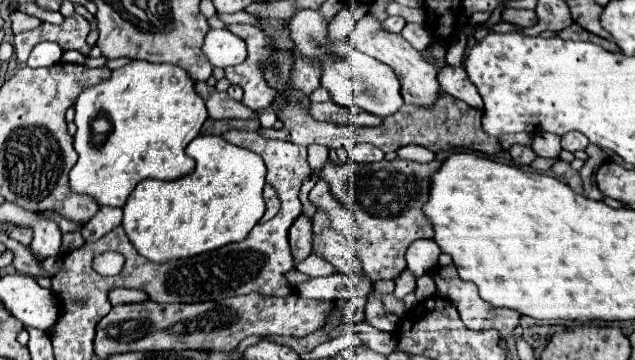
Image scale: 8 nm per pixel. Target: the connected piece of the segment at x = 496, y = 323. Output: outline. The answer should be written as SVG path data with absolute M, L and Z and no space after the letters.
M450 263L450 265L438 265L430 275L432 275L434 283L436 283L438 295L440 295L440 297L446 297L448 301L452 301L452 303L456 305L456 309L458 309L458 313L460 313L460 317L462 317L462 321L464 321L464 325L466 325L468 329L474 329L474 331L496 329L496 331L500 331L504 337L508 337L508 335L512 335L514 329L518 327L520 315L518 315L516 311L512 311L512 309L498 309L498 307L492 307L492 305L488 305L486 301L482 301L480 295L478 295L476 285L472 285L470 281L462 281L460 275L458 275L458 271L456 271L456 267L454 267L454 263Z

